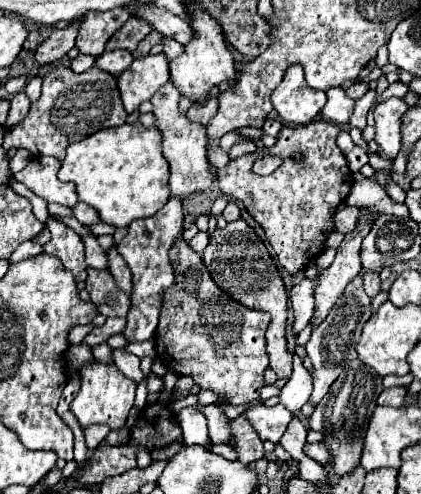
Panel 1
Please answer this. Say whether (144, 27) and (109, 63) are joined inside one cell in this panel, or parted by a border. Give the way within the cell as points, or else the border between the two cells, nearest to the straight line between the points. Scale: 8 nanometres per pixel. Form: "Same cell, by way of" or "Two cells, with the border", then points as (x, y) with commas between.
Two cells, with the border (105, 50), (115, 51), (125, 49), (132, 52)

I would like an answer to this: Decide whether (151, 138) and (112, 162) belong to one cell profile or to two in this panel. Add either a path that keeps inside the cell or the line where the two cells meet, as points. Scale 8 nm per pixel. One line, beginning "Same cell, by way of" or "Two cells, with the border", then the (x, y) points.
Same cell, by way of (130, 154)

